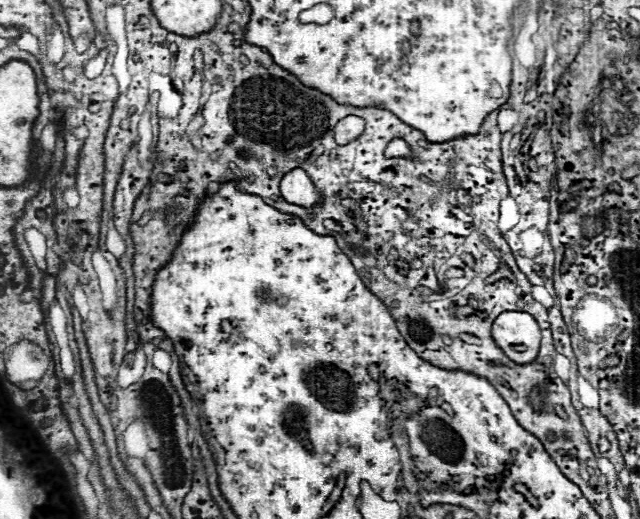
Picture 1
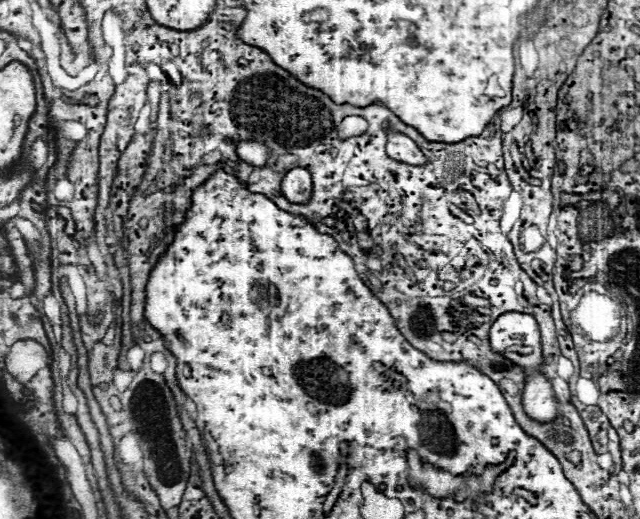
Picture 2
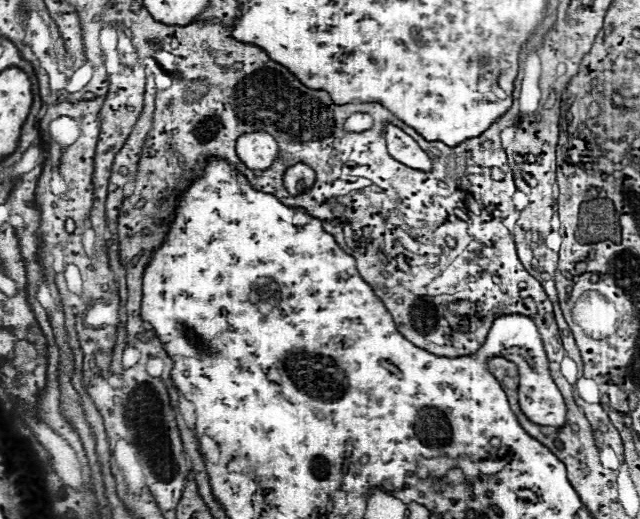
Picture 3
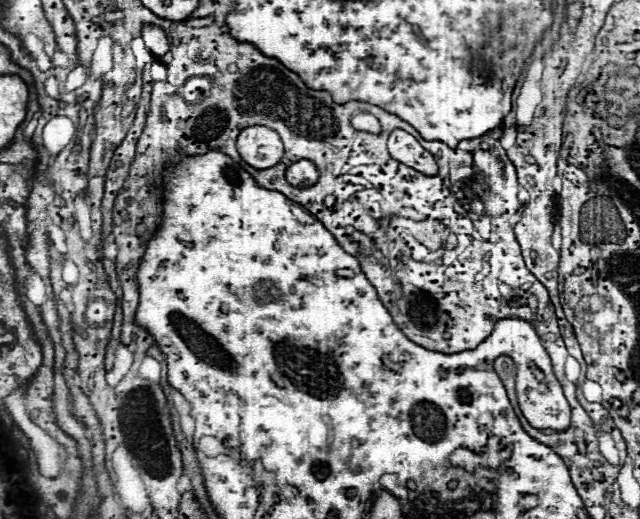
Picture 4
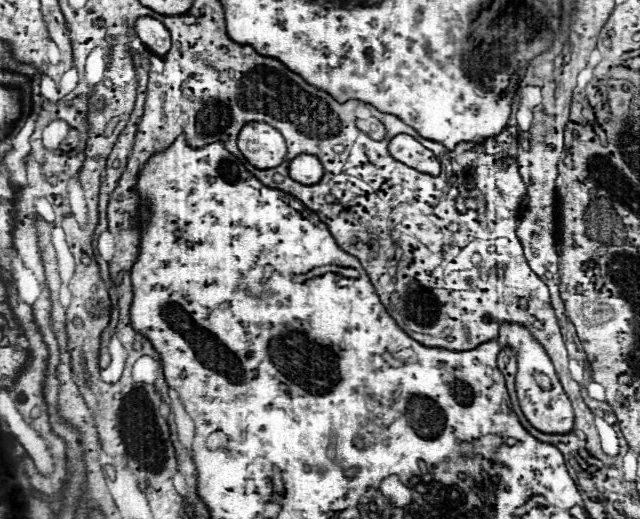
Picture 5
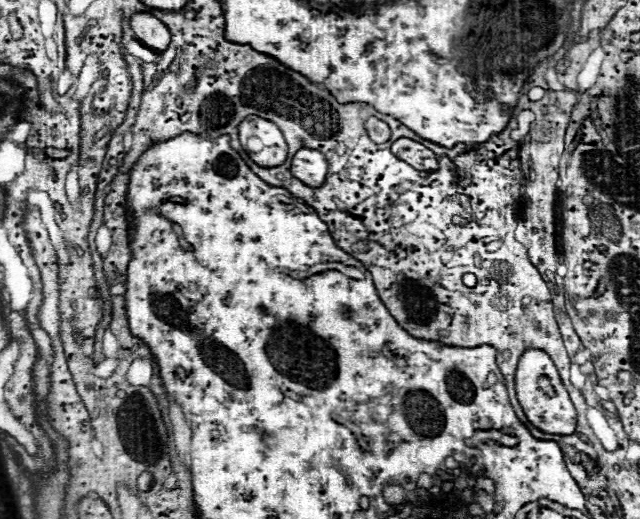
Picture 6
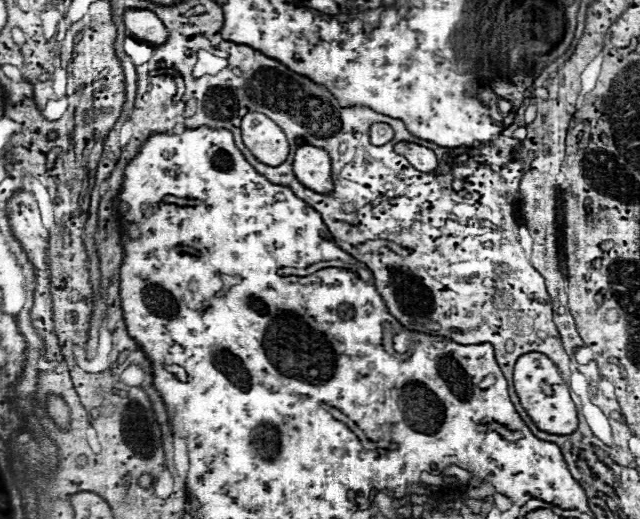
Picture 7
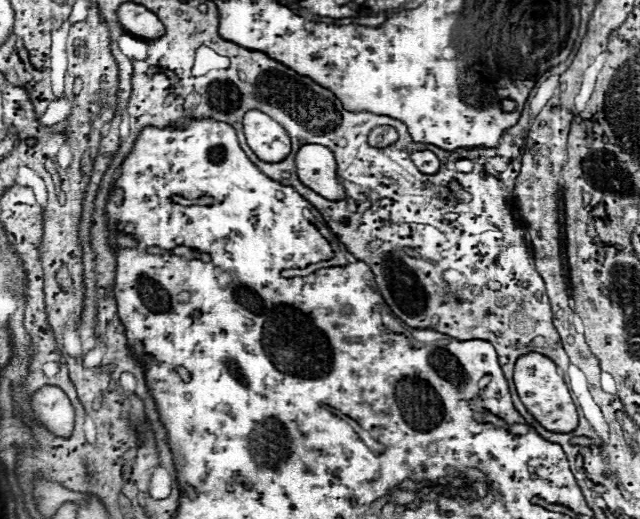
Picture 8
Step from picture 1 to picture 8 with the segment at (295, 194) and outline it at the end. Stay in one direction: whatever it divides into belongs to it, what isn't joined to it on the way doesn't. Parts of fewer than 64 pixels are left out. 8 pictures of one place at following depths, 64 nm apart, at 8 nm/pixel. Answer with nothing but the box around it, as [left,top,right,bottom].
[296,144,346,200]

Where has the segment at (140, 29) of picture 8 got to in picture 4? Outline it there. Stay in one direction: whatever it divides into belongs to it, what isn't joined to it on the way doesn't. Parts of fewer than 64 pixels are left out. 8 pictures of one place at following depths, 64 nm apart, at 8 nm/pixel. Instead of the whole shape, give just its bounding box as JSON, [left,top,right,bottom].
[142,24,170,56]

